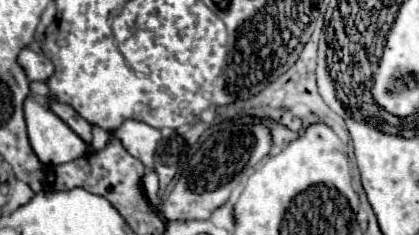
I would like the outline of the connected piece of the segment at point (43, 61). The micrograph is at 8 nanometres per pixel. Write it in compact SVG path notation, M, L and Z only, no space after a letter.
M25 48L19 54L19 62L25 68L27 78L31 82L47 82L53 76L53 70L55 70L53 62L45 54L37 54L37 52L29 50L29 48Z

